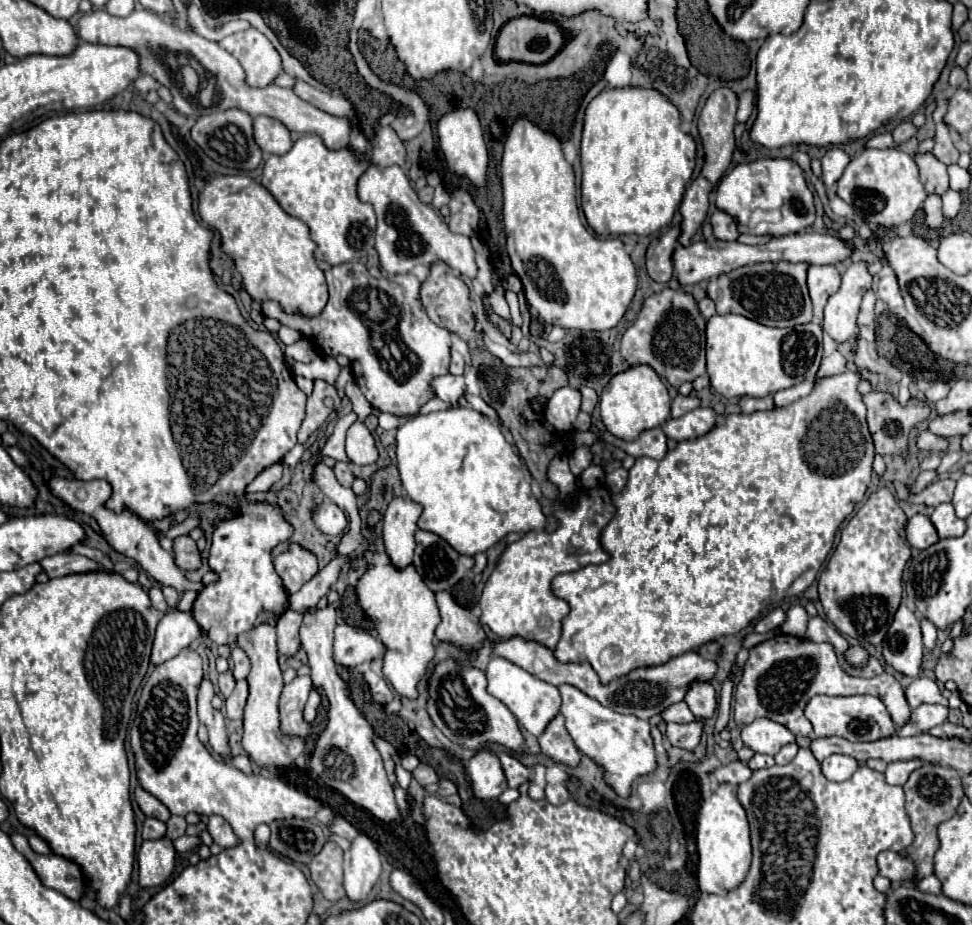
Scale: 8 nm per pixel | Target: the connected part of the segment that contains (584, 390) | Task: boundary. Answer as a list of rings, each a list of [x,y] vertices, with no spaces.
[[[579,387],[579,391],[581,391],[581,395],[583,395],[581,411],[585,411],[585,413],[593,413],[593,409],[595,409],[595,405],[597,405],[597,401],[599,401],[597,393],[591,391],[591,387]]]

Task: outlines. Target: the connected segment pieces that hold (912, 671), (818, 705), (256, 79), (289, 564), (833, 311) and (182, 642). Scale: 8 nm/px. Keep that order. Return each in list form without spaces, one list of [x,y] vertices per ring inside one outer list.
[[[901,603],[893,625],[883,639],[883,657],[885,661],[903,675],[919,677],[921,661],[923,661],[923,639],[921,627],[915,613]]]
[[[815,695],[807,707],[805,717],[813,725],[815,737],[831,737],[839,735],[847,741],[877,741],[883,737],[891,737],[895,733],[891,715],[881,699],[871,695],[853,695],[853,697],[827,697]]]
[[[247,29],[219,41],[233,57],[239,59],[247,73],[247,83],[251,87],[267,87],[283,73],[283,61],[271,41],[257,29]]]
[[[289,543],[287,551],[277,555],[275,571],[287,593],[297,593],[301,585],[305,585],[319,571],[317,557],[299,543]]]
[[[851,263],[843,273],[841,289],[829,297],[825,305],[823,329],[837,341],[849,341],[855,335],[855,319],[863,295],[871,289],[873,275],[869,273],[869,263]]]
[[[165,613],[165,617],[157,625],[151,665],[161,665],[173,659],[181,649],[189,647],[191,641],[199,639],[199,635],[199,625],[195,623],[191,613]]]

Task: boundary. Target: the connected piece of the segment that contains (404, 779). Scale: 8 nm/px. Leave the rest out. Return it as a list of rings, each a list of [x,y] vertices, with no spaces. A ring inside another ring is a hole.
[[[395,753],[393,755],[393,763],[395,763],[395,775],[397,775],[397,783],[407,789],[409,787],[409,781],[411,781],[411,773],[407,773],[403,767],[401,767],[401,757]]]

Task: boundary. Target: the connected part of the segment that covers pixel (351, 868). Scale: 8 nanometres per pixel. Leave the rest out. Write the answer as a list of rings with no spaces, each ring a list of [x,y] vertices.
[[[359,833],[351,841],[351,849],[345,851],[345,891],[347,891],[347,897],[353,901],[365,899],[367,893],[371,891],[371,887],[375,885],[375,881],[379,879],[379,873],[381,873],[381,853],[365,833]]]

